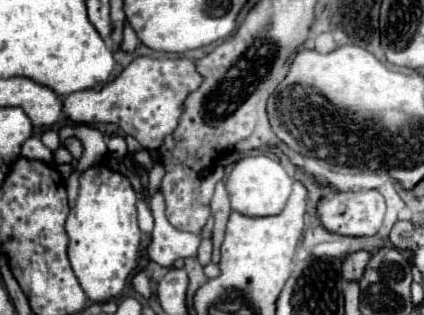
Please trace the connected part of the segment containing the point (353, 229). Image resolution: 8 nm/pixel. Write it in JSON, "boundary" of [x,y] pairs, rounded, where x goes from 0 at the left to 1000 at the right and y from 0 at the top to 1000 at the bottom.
{"boundary":[[[797,606],[778,632],[759,632],[750,644],[750,695],[774,733],[788,733],[802,746],[835,746],[835,752],[882,746],[901,714],[906,670],[910,670],[910,644],[892,606],[863,606],[863,613],[802,613]]]}

